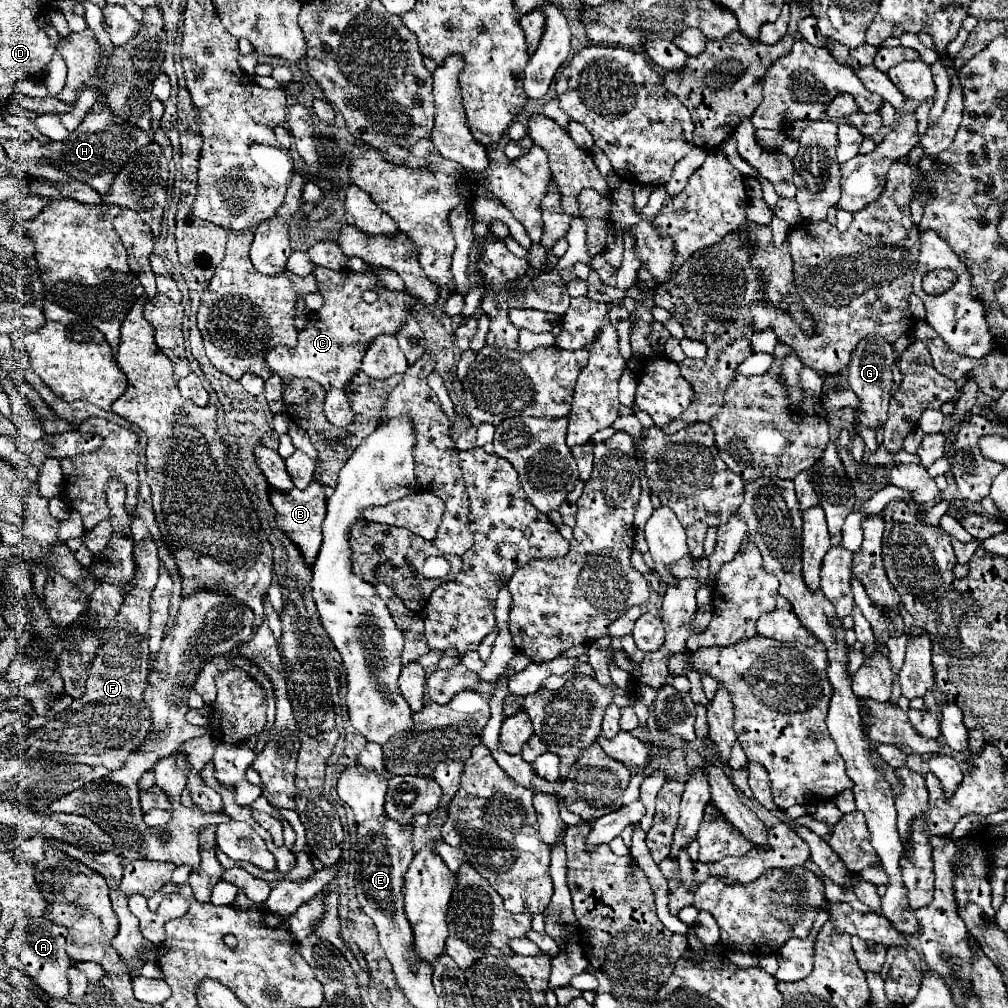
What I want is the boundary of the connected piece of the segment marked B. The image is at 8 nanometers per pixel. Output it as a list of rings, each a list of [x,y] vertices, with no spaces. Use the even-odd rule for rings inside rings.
[[[310,482],[306,490],[292,488],[288,492],[280,492],[274,486],[268,486],[268,498],[274,508],[278,528],[282,528],[286,532],[286,536],[292,540],[292,544],[296,544],[296,548],[300,550],[306,566],[310,566],[322,544],[322,520],[326,514],[326,498],[322,494],[322,486],[318,482]]]

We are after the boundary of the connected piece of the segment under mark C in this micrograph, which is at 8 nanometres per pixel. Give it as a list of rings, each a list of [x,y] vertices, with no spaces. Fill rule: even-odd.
[[[348,268],[344,270],[314,270],[314,276],[320,286],[320,294],[324,298],[320,310],[316,314],[310,314],[306,318],[306,328],[298,332],[296,346],[274,346],[266,362],[270,370],[278,372],[282,376],[282,386],[286,388],[286,382],[290,378],[310,378],[326,388],[324,399],[324,414],[330,424],[344,428],[352,422],[354,414],[346,398],[346,382],[350,376],[360,370],[362,356],[366,348],[372,344],[372,340],[380,334],[396,334],[396,330],[402,326],[404,318],[408,314],[414,314],[410,308],[410,296],[406,292],[394,292],[384,290],[384,286],[378,284],[376,274],[368,270],[368,274],[356,274]],[[366,290],[378,290],[376,302],[368,304],[364,302],[362,294]]]

